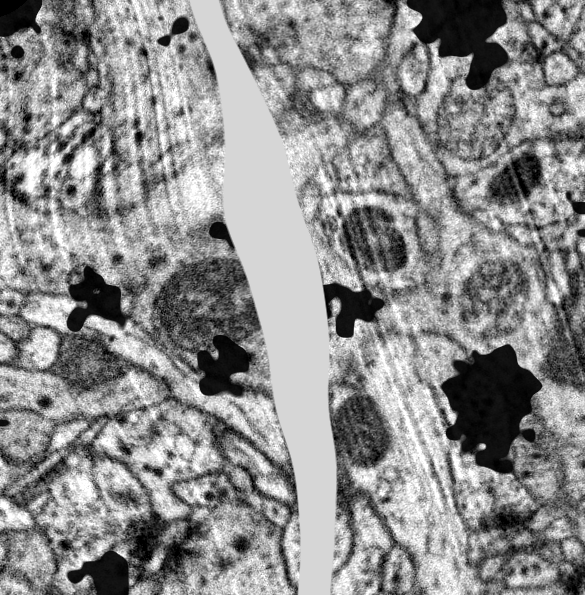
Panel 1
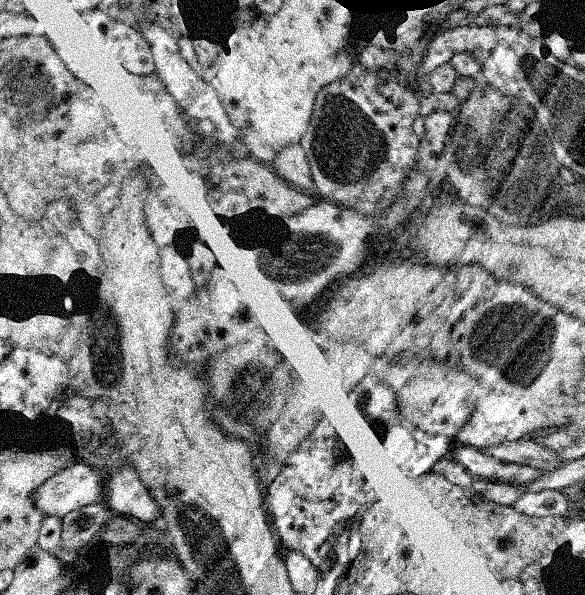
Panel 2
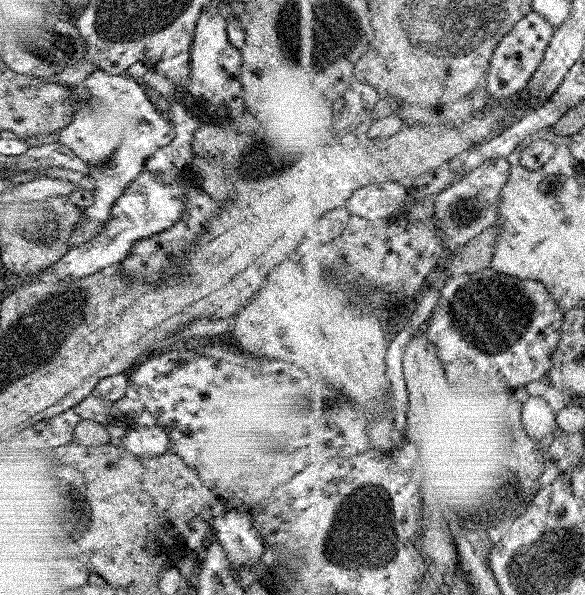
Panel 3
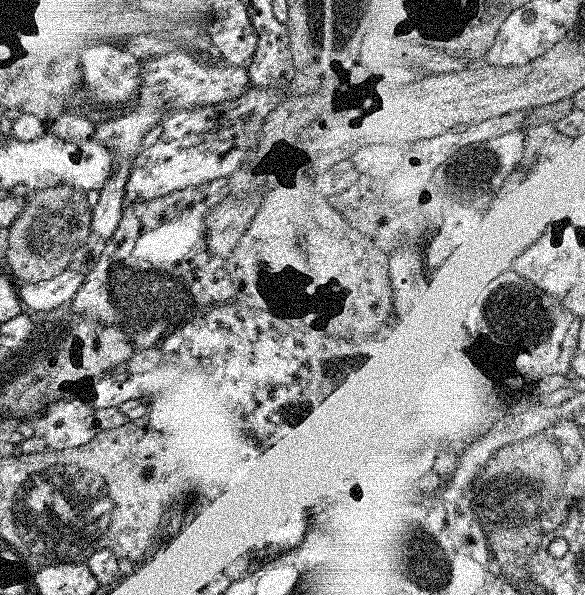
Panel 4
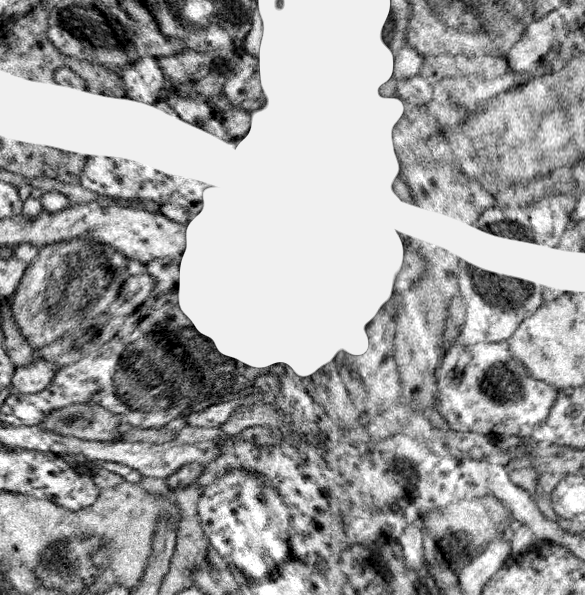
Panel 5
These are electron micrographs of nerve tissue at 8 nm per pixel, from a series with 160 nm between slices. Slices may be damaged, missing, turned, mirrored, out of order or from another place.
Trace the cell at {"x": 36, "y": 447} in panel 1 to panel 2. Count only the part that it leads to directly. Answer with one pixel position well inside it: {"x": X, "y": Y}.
{"x": 162, "y": 586}

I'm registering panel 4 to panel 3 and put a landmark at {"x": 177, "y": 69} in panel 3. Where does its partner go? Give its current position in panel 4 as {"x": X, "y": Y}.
{"x": 223, "y": 43}

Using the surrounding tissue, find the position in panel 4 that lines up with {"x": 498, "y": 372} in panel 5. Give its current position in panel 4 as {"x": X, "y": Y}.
{"x": 507, "y": 304}

